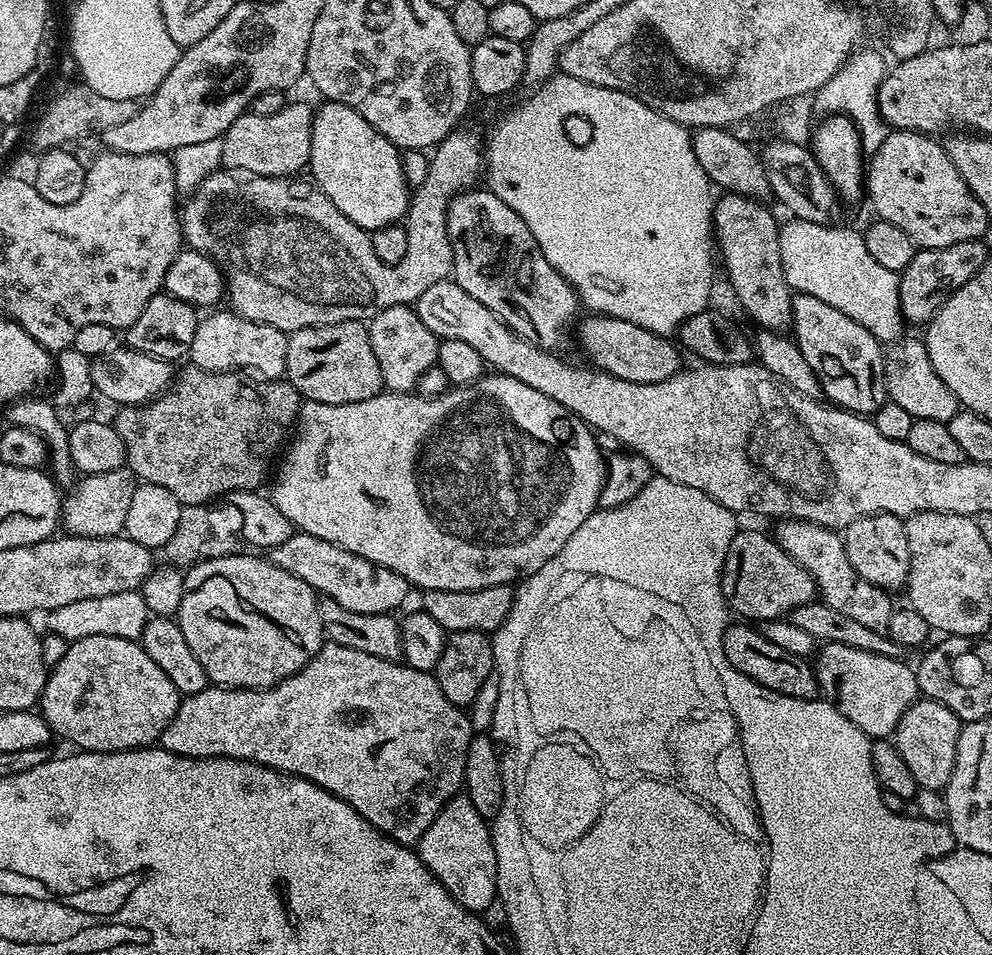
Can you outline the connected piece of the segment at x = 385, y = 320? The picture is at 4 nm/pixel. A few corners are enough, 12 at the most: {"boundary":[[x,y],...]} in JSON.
{"boundary":[[415,307],[366,327],[387,391],[411,393],[437,365],[438,338]]}

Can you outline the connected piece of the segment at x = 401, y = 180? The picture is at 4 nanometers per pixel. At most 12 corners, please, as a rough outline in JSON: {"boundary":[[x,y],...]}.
{"boundary":[[343,102],[312,117],[310,176],[369,234],[410,203],[401,149]]}

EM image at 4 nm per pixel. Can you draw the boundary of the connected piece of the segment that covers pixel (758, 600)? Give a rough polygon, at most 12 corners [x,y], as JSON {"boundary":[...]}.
{"boundary":[[731,533],[719,565],[729,609],[779,620],[817,599],[771,535]]}

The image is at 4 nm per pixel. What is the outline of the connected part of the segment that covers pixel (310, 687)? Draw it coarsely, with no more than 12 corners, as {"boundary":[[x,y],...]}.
{"boundary":[[325,642],[183,697],[159,747],[301,776],[416,846],[474,729],[433,673]]}

